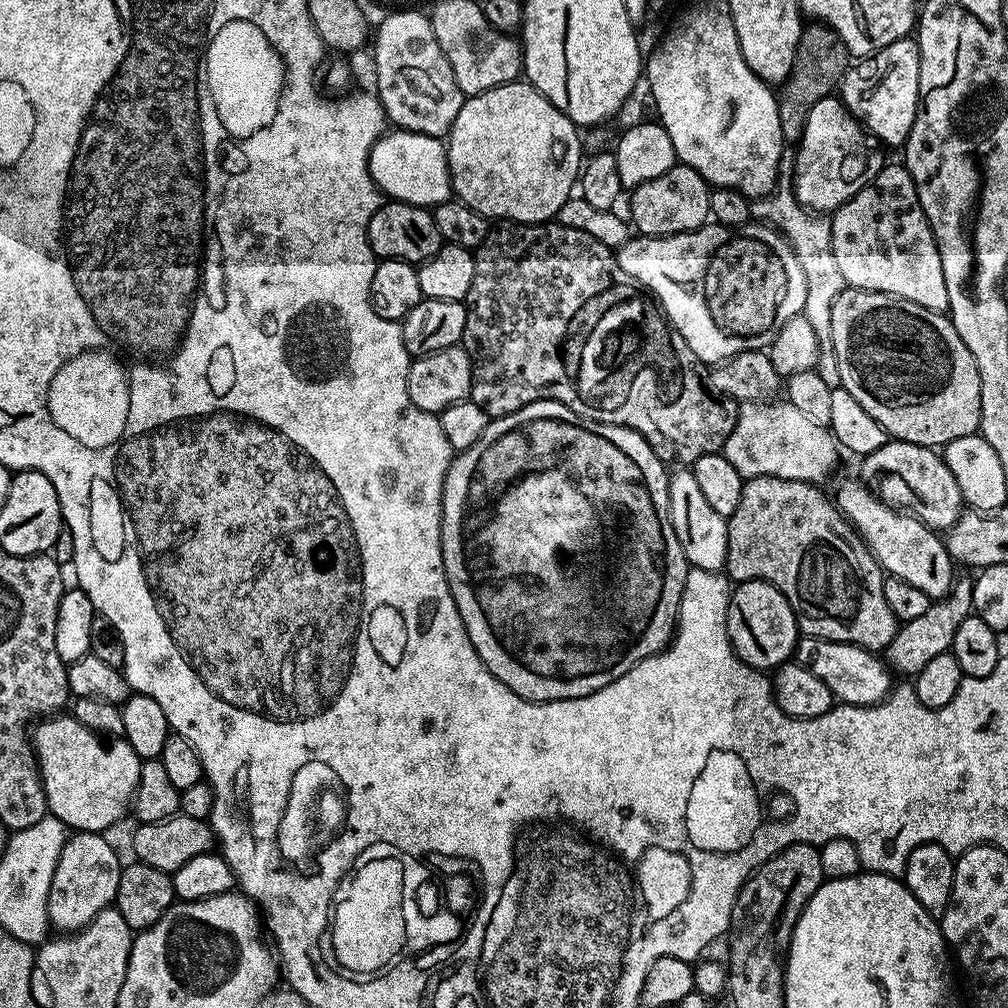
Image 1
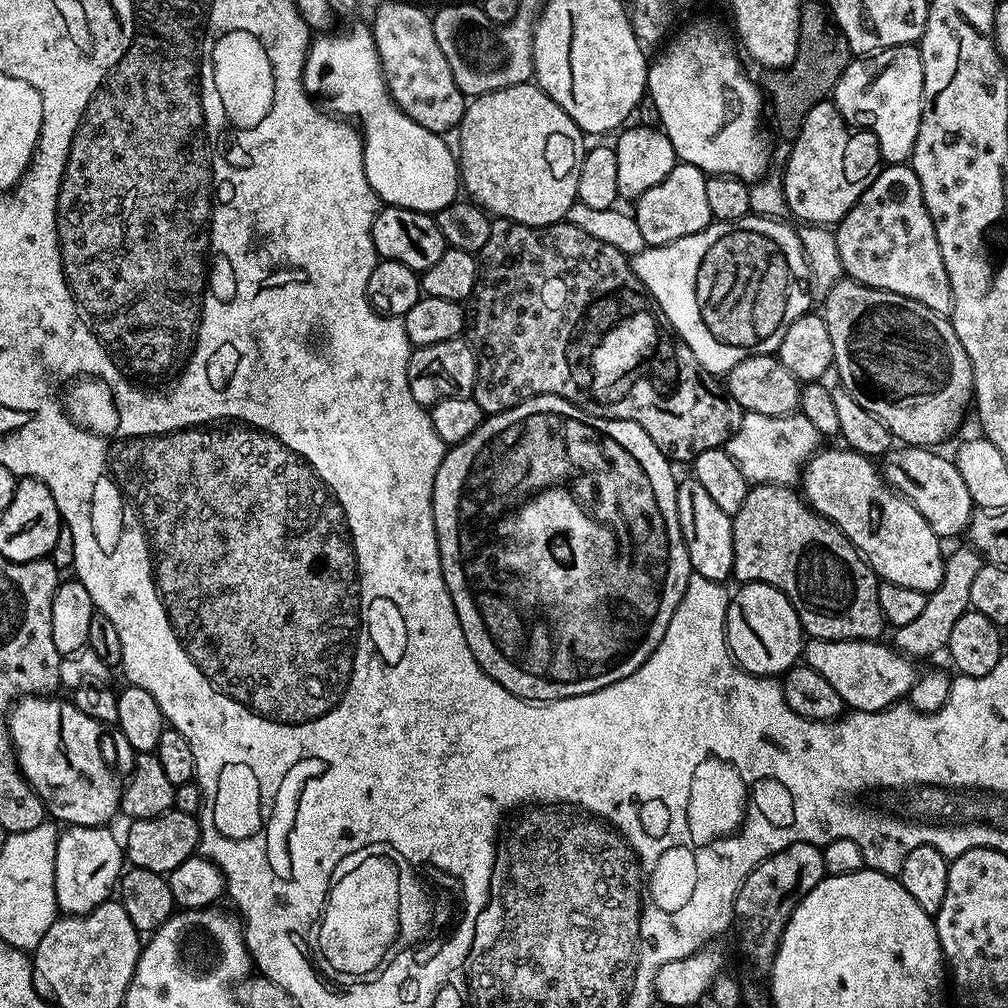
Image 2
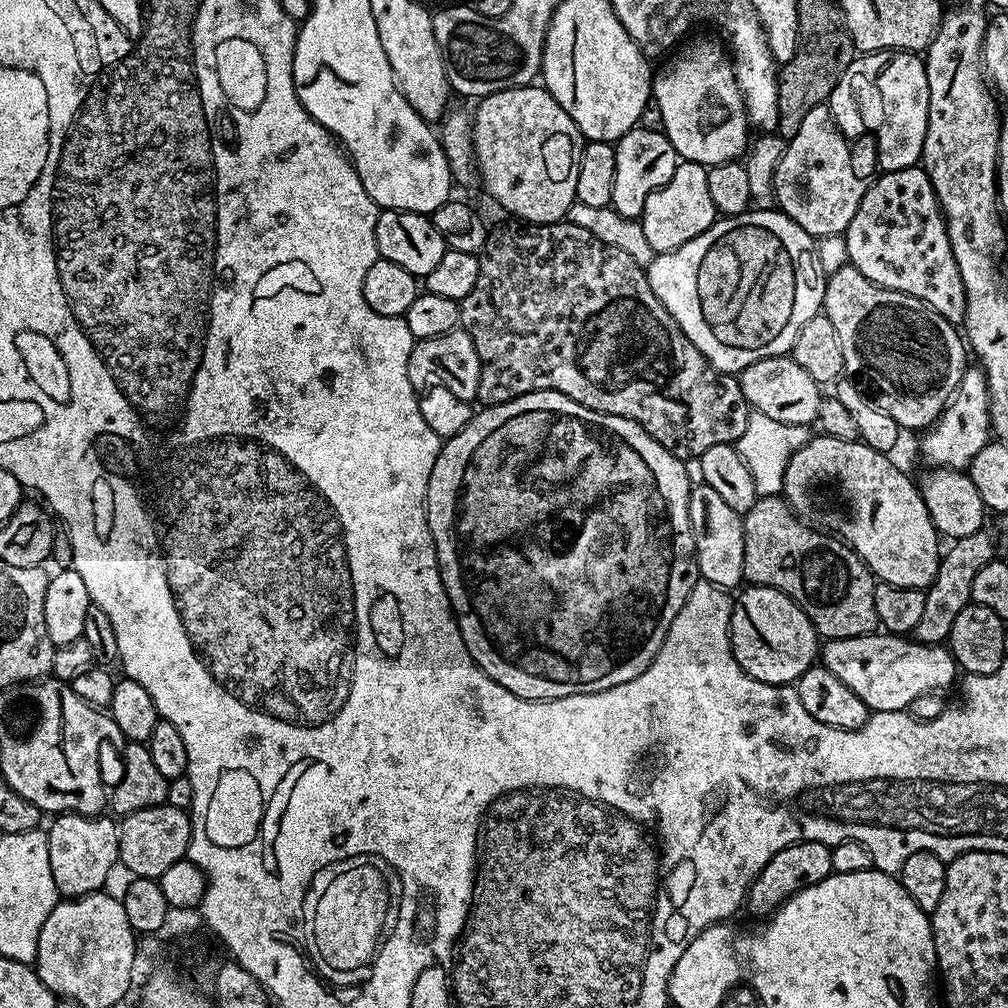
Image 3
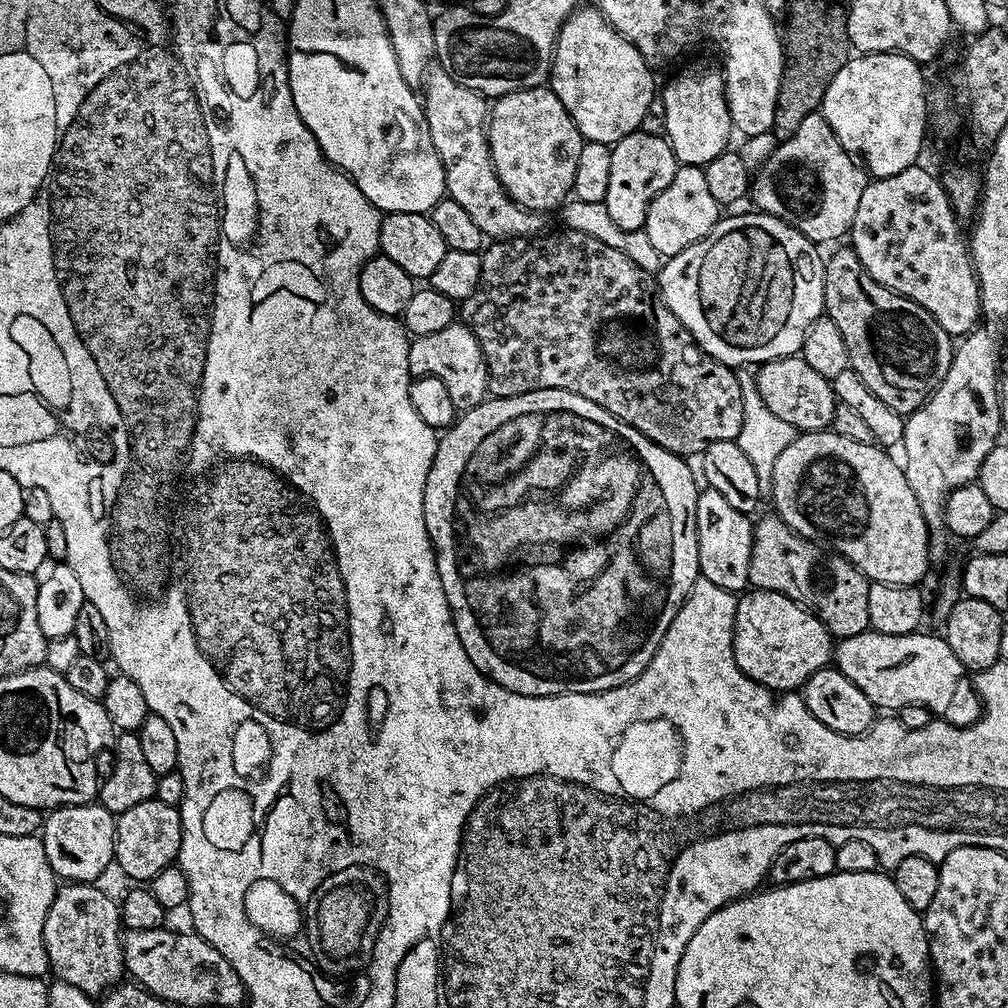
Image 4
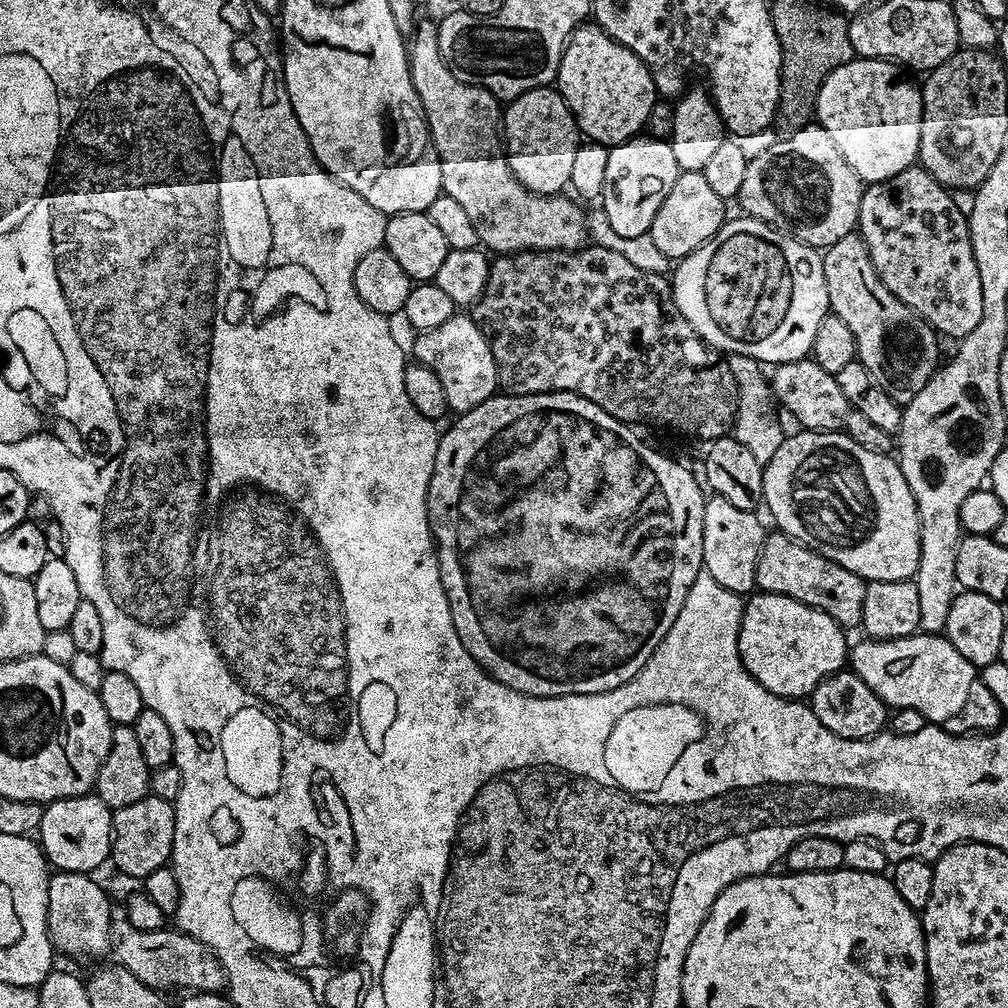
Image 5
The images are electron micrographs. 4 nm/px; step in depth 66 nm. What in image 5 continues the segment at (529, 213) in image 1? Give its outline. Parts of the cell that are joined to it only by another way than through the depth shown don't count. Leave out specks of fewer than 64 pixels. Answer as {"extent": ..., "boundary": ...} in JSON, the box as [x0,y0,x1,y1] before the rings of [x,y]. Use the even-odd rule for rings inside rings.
{"extent":[502,87,582,196],"boundary":[[[555,87],[535,88],[507,101],[502,112],[502,139],[510,170],[526,190],[535,196],[555,196],[569,187],[574,150],[582,136],[568,103]]]}

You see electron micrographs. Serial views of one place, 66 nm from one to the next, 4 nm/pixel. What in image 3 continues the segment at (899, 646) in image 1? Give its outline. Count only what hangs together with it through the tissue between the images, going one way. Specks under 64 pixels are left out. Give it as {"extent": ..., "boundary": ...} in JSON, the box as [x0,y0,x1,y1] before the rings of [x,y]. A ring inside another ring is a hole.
{"extent":[914,530,997,645],"boundary":[[[988,530],[966,534],[966,538],[953,540],[943,549],[938,574],[934,574],[934,582],[924,592],[926,607],[922,609],[922,622],[918,622],[914,633],[914,639],[919,644],[943,645],[947,641],[950,630],[954,626],[954,618],[962,614],[962,610],[972,599],[974,574],[978,574],[982,566],[997,559],[997,556],[996,537]]]}

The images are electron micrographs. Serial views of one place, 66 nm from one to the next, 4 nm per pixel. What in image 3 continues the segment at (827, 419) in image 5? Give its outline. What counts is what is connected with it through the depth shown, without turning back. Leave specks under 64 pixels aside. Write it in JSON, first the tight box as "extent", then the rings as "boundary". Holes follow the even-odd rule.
{"extent":[738,355,822,425],"boundary":[[[791,355],[762,358],[746,366],[738,374],[740,389],[752,412],[766,414],[766,418],[775,418],[778,422],[811,425],[820,415],[822,388],[794,362]]]}

